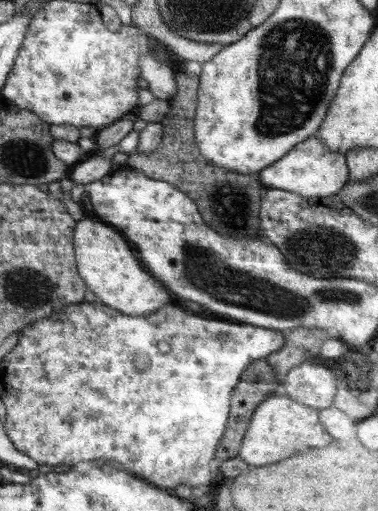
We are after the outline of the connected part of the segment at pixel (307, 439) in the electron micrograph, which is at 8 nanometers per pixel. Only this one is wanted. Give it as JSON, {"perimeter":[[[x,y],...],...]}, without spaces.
{"perimeter":[[[273,395],[256,408],[251,425],[244,435],[240,457],[253,468],[277,463],[295,453],[301,453],[307,447],[327,447],[331,443],[331,435],[327,431],[320,422],[319,412],[313,410],[313,407],[297,403],[288,396]]]}

